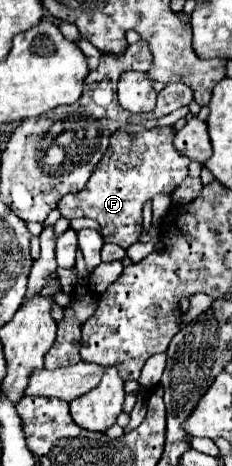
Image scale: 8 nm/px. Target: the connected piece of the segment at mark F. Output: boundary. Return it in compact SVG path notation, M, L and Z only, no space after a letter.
M126 123L114 137L110 147L100 159L94 175L78 193L62 197L58 211L64 219L88 217L100 223L106 243L116 243L124 249L134 245L142 233L142 207L156 195L172 195L174 189L186 179L190 159L174 151L174 127L146 129L142 123Z

